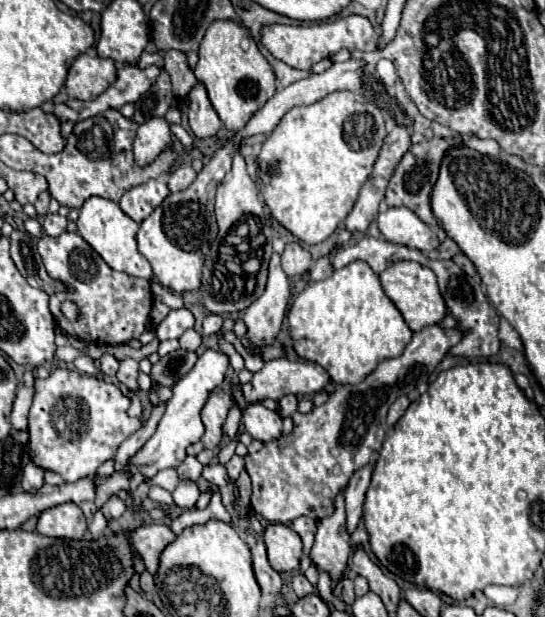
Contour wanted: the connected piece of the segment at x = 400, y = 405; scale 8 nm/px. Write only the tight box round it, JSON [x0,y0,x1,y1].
[387,395,411,427]

